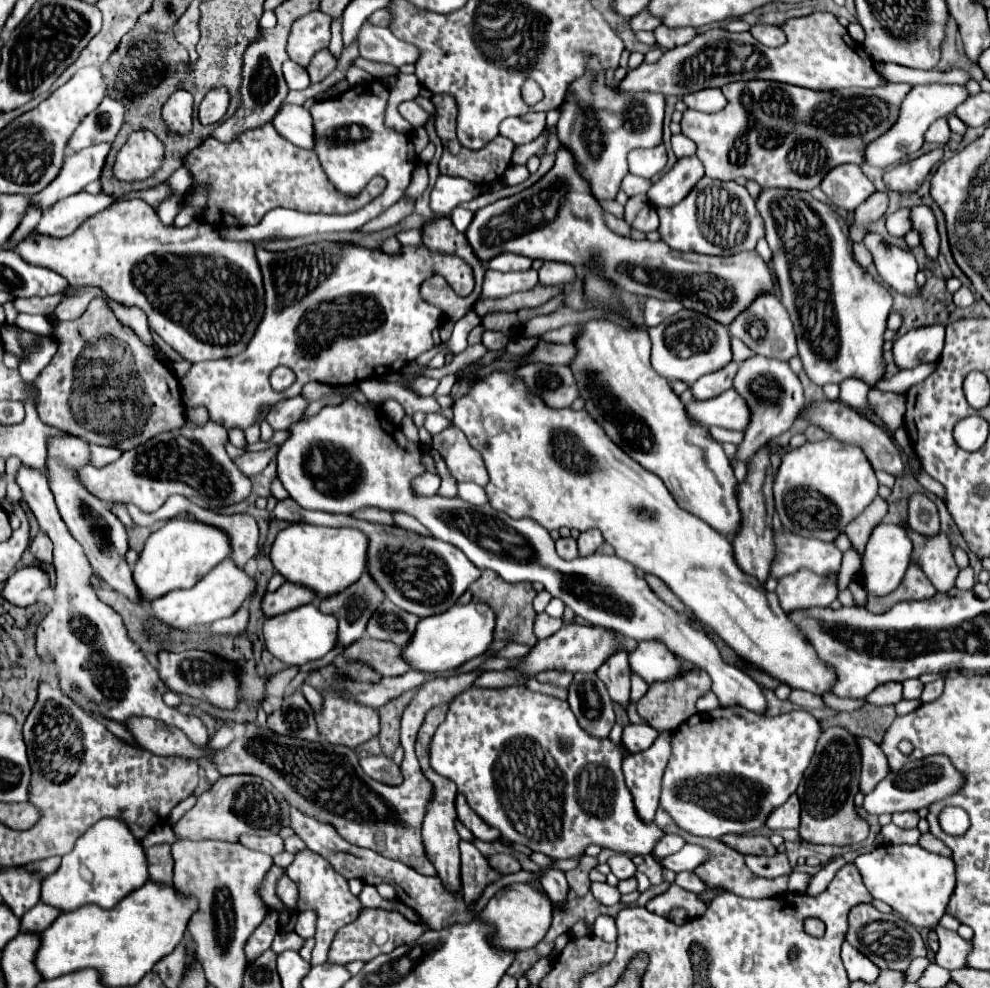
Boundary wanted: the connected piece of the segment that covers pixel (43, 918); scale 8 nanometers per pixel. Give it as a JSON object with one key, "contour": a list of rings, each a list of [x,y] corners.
{"contour":[[[38,903],[34,905],[30,911],[24,913],[22,917],[22,931],[26,933],[42,933],[46,927],[50,927],[50,923],[60,915],[62,911],[54,911],[54,907],[46,907],[46,903]]]}

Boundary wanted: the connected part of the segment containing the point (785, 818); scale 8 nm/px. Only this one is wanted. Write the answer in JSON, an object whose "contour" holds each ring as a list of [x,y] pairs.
{"contour":[[[790,795],[790,799],[782,807],[776,807],[766,817],[766,827],[768,829],[798,829],[798,825],[800,825],[798,795]]]}

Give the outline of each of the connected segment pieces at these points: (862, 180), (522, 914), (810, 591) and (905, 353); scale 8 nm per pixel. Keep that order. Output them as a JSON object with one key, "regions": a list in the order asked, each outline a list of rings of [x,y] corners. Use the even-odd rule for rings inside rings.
{"regions":[[[[838,165],[834,167],[820,183],[820,189],[826,193],[834,207],[854,211],[862,201],[874,193],[870,179],[862,173],[858,165]]],[[[514,883],[514,887],[504,887],[490,899],[480,919],[486,919],[496,927],[494,943],[498,947],[504,947],[508,951],[526,951],[534,947],[550,929],[552,903],[544,891],[538,891],[526,883]]],[[[798,571],[794,575],[786,575],[778,581],[776,595],[780,599],[780,605],[786,613],[800,611],[806,607],[828,607],[838,591],[836,591],[836,575],[820,577],[812,571]]],[[[930,325],[912,329],[902,335],[894,347],[894,363],[898,369],[914,369],[920,363],[934,363],[944,347],[944,327]]]]}

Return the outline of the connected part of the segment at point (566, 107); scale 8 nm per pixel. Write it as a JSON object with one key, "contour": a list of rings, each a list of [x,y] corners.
{"contour":[[[586,55],[586,75],[568,87],[560,107],[558,141],[574,157],[576,171],[590,185],[590,193],[598,203],[616,199],[620,183],[628,173],[626,155],[632,149],[650,149],[662,143],[664,125],[664,95],[648,91],[620,91],[616,85],[606,85],[606,71],[594,55]]]}

